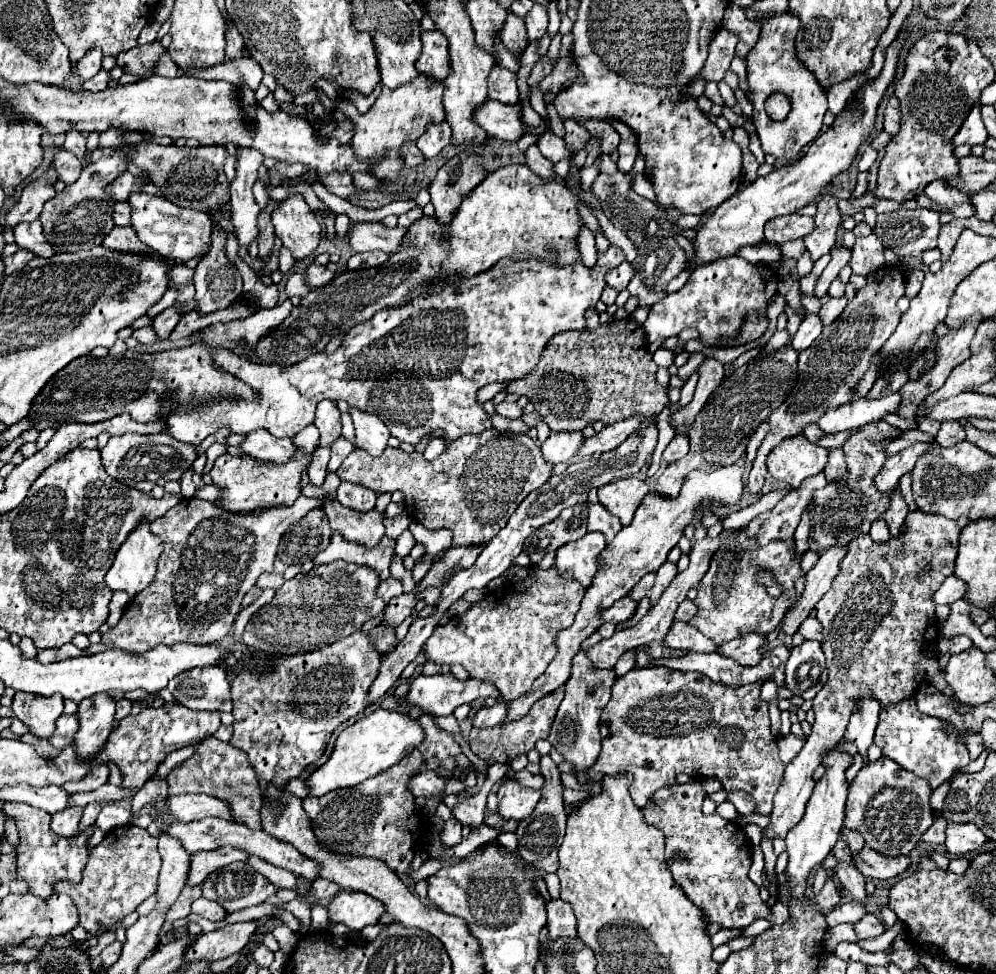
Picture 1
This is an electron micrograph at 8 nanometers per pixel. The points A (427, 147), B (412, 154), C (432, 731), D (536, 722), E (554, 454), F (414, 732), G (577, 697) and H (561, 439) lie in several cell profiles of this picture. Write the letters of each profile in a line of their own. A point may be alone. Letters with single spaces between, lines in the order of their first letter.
A
B
C
D
E H
F
G

